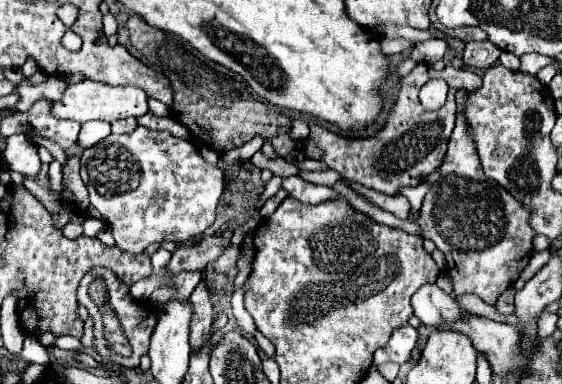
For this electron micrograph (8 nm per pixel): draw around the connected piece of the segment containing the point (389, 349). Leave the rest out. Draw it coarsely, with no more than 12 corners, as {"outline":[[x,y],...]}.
{"outline":[[414,326],[394,330],[388,344],[374,352],[374,364],[408,362],[416,346]]}

